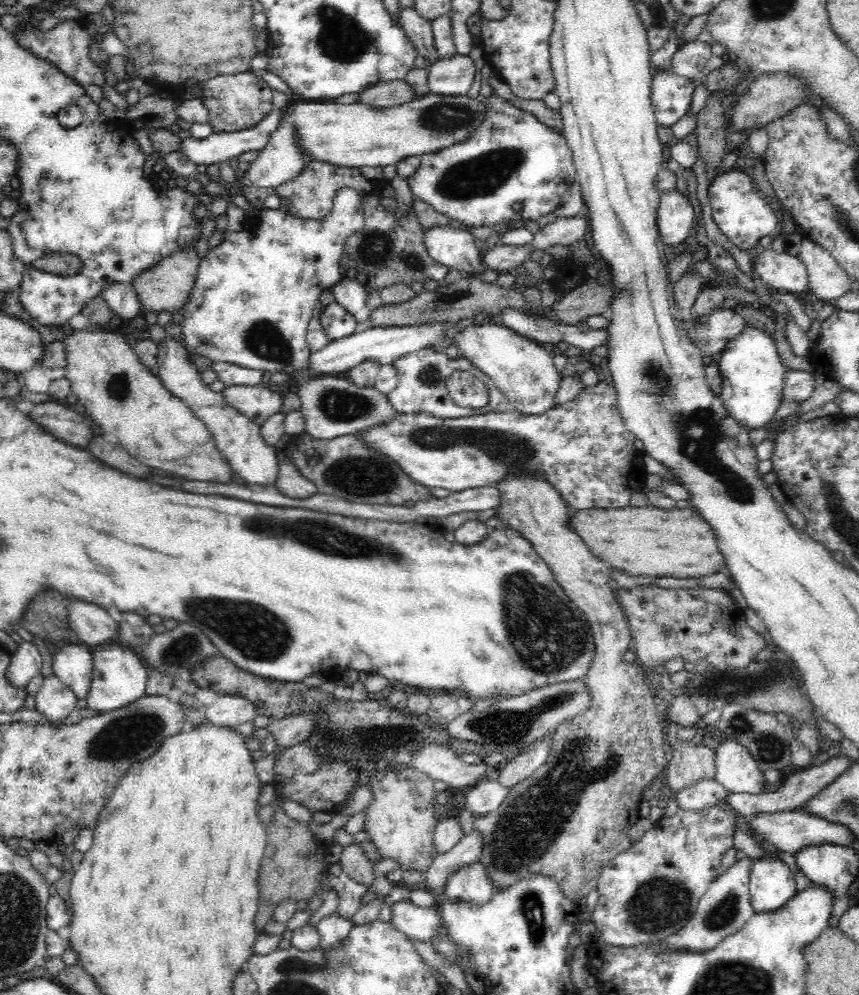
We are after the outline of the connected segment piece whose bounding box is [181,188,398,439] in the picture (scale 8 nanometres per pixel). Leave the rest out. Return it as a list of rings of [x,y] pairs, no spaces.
[[[344,188],[340,190],[334,197],[333,208],[326,219],[315,221],[312,219],[296,218],[294,215],[287,212],[280,212],[280,209],[265,209],[262,208],[260,212],[260,222],[254,224],[252,228],[248,228],[248,222],[245,227],[239,231],[227,231],[224,234],[221,242],[213,247],[211,251],[199,262],[199,269],[197,270],[197,279],[191,293],[189,294],[187,305],[181,310],[184,320],[182,322],[182,333],[184,333],[185,347],[190,354],[196,353],[200,356],[208,358],[212,362],[229,362],[237,364],[238,366],[248,367],[252,370],[261,370],[270,372],[284,372],[287,374],[289,381],[294,381],[296,384],[296,394],[300,400],[299,411],[305,420],[304,433],[309,434],[313,438],[336,438],[346,434],[353,434],[360,432],[362,429],[367,429],[374,425],[383,425],[384,422],[391,421],[392,418],[398,414],[397,410],[391,405],[386,394],[382,394],[375,386],[370,388],[360,388],[354,383],[350,382],[348,378],[338,378],[334,375],[319,374],[309,366],[310,355],[313,353],[306,342],[306,334],[310,319],[312,318],[312,309],[318,303],[320,294],[326,288],[332,288],[334,284],[339,283],[340,278],[340,259],[343,253],[344,245],[353,234],[356,234],[365,223],[365,216],[363,213],[363,206],[360,194],[356,190]]]

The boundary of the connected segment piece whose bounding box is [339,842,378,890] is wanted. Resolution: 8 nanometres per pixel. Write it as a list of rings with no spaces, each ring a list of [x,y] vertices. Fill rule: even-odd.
[[[353,842],[344,847],[339,863],[354,882],[366,886],[367,890],[371,890],[370,888],[378,874],[373,869],[374,863],[365,855],[359,843]]]

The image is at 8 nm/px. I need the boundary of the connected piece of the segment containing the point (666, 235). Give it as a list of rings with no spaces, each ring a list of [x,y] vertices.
[[[677,190],[661,194],[657,206],[657,229],[663,243],[673,248],[686,242],[694,227],[694,208]]]

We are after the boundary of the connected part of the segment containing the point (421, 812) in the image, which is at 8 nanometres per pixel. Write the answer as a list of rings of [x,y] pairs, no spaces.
[[[398,765],[396,770],[380,772],[370,778],[374,802],[366,810],[366,830],[376,845],[382,859],[396,861],[402,870],[416,869],[422,873],[430,868],[438,856],[434,850],[437,825],[434,806],[436,791],[434,781],[416,768]]]

